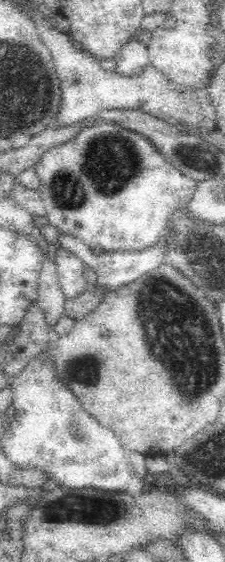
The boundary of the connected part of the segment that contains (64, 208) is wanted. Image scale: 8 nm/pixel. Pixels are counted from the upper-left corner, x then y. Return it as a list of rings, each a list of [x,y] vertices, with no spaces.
[[[95,124],[95,126],[84,128],[75,138],[67,141],[65,144],[42,154],[39,162],[35,165],[35,172],[39,175],[41,181],[41,198],[45,205],[46,215],[49,223],[55,226],[60,233],[70,235],[89,248],[100,247],[102,252],[110,253],[115,251],[141,252],[145,249],[156,247],[160,241],[160,235],[164,231],[164,223],[168,219],[168,213],[177,206],[184,206],[188,203],[196,189],[196,182],[193,179],[181,174],[172,164],[168,163],[160,152],[144,137],[138,137],[134,133],[116,127],[112,124]]]

